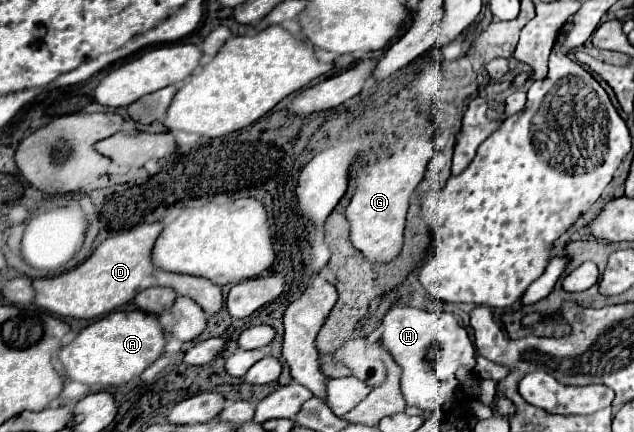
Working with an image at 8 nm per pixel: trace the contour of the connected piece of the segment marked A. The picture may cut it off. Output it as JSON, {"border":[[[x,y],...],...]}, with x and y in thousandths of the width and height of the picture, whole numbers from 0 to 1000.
{"border":[[[178,720],[147,752],[134,757],[115,794],[96,808],[93,836],[103,863],[134,891],[185,896],[207,877],[216,877],[260,808],[260,766],[244,725],[213,720]]]}

